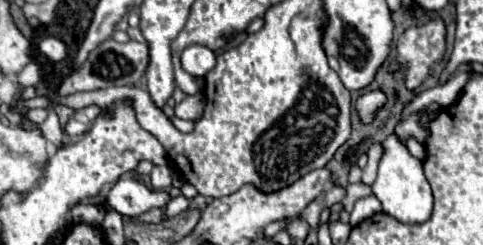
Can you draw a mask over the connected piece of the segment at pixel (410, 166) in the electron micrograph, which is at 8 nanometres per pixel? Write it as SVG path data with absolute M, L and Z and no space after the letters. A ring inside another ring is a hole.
M388 136L384 140L384 156L378 166L378 178L372 184L374 196L382 202L382 212L390 214L404 224L422 224L432 214L432 190L424 176L422 162L412 158L408 148L396 138Z

